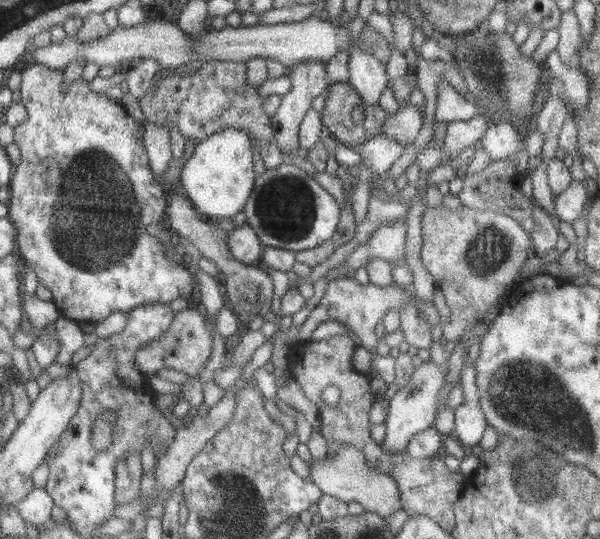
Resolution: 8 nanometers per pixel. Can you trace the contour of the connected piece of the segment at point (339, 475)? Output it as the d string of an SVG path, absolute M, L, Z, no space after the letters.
M346 444L330 458L325 457L314 461L314 464L310 464L309 467L310 481L318 487L322 494L332 496L347 504L352 502L360 504L365 513L374 513L384 520L398 510L402 510L400 491L398 491L394 478L368 468L366 458L362 458L362 452L352 448L352 444Z

